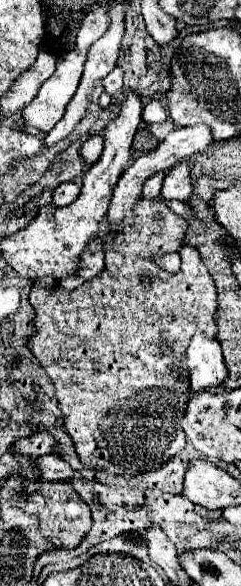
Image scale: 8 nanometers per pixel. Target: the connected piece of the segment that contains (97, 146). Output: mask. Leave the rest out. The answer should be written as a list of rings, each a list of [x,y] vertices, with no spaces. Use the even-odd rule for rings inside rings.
[[[96,135],[94,138],[90,138],[88,142],[84,142],[84,160],[90,164],[90,162],[96,162],[98,158],[100,158],[100,154],[102,154],[102,146],[104,146],[104,140],[101,135]]]

